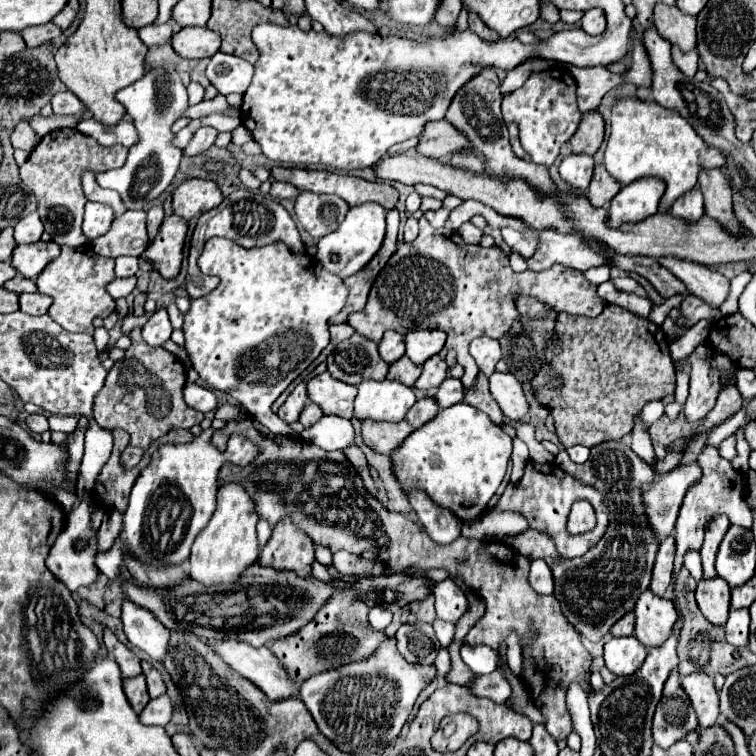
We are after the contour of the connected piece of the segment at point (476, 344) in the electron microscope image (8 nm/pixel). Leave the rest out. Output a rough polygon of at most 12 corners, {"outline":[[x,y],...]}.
{"outline":[[480,337],[470,343],[470,355],[490,377],[502,359],[500,341]]}

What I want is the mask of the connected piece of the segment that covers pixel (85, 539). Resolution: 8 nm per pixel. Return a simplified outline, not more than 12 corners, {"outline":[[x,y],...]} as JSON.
{"outline":[[88,497],[66,517],[46,559],[76,591],[96,581],[96,503]]}

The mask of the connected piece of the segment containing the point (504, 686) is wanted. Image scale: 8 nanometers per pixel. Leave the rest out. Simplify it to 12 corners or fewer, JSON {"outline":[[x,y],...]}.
{"outline":[[500,671],[474,677],[468,689],[476,697],[504,703],[512,689]]}

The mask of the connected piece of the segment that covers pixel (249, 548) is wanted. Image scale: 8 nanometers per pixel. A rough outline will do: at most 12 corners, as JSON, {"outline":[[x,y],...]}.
{"outline":[[222,485],[190,553],[202,585],[236,581],[260,557],[258,513]]}

